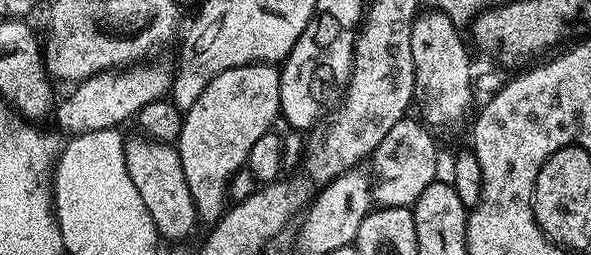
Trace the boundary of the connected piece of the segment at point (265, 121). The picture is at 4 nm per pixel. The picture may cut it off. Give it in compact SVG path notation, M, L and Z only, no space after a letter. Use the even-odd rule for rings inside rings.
M252 62L250 66L236 66L227 72L219 72L219 76L215 76L215 80L211 80L211 84L207 84L207 88L203 88L203 96L199 96L199 100L195 100L195 104L191 104L191 108L184 111L181 119L181 131L175 143L179 152L179 160L183 164L183 176L187 176L187 188L191 188L191 196L197 205L198 215L209 217L209 220L216 220L225 213L227 209L227 193L229 191L229 182L233 178L233 174L237 170L242 169L248 163L249 153L255 145L255 140L259 140L259 136L270 133L274 129L273 121L278 121L281 113L281 101L279 100L279 84L281 83L281 71L276 65L266 64L263 62Z

